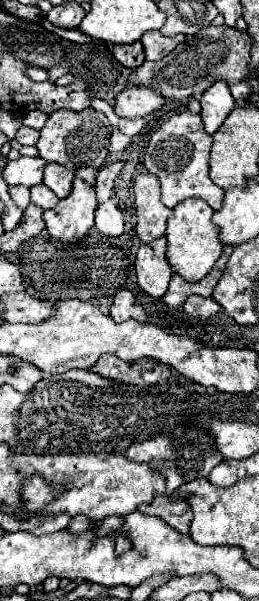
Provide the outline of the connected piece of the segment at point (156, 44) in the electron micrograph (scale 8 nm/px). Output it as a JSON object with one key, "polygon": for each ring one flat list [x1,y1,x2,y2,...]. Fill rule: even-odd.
{"polygon":[[159,30,155,32,145,32,143,34,143,48,145,48,145,58,147,60,161,60,163,56,167,56,177,44,183,44,185,36,183,34,177,34,177,36,163,36]]}

